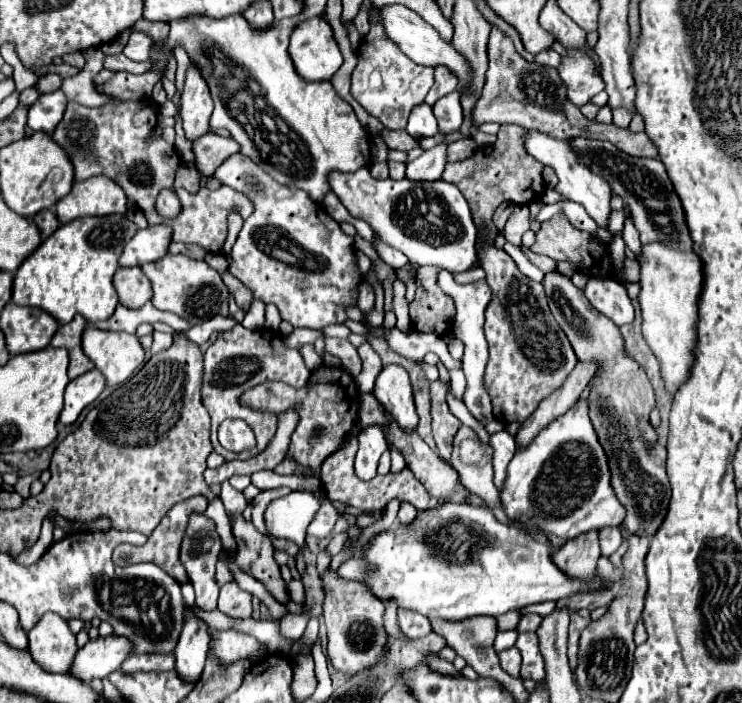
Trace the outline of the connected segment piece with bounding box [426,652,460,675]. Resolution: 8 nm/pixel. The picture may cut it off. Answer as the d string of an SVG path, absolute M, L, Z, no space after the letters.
M429 652L426 654L426 657L429 657L428 665L433 671L441 675L459 675L460 672L456 670L452 663L449 663L437 656L436 653Z

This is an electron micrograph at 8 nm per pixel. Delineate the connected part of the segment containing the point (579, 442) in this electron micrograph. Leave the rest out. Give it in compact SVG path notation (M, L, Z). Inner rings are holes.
M578 399L564 415L548 423L526 447L516 449L516 455L508 465L506 489L500 493L504 513L510 519L518 519L530 527L540 529L542 533L548 535L548 539L554 545L564 545L566 541L592 529L620 525L626 517L626 507L618 501L618 497L614 497L608 459L592 427L588 411L590 411L590 401Z

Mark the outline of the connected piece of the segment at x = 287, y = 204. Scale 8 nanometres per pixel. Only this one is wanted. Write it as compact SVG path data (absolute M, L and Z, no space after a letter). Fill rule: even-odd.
M242 153L228 157L216 169L214 177L218 177L222 185L230 185L232 189L246 193L254 203L254 213L244 221L242 231L232 247L234 263L230 265L230 273L234 273L234 277L240 279L256 299L274 303L282 319L292 327L324 329L334 323L344 323L344 307L356 305L356 285L362 281L354 261L354 239L344 235L340 225L322 207L318 207L318 203L310 201L308 193L278 185L278 181L262 173L262 169Z

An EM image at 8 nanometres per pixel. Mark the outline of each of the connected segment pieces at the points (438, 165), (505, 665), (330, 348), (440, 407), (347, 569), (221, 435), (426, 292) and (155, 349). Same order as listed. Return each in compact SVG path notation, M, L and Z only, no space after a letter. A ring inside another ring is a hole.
M448 143L436 145L432 149L426 149L418 159L410 161L406 167L406 177L412 181L434 181L440 179L444 173L444 167L448 163L446 159Z
M516 647L500 651L500 665L512 677L520 677L520 663L522 663L522 655Z
M328 337L328 339L326 339L326 351L328 351L330 355L336 355L336 357L342 361L342 365L344 365L344 369L346 369L348 373L360 373L362 361L360 361L360 357L358 357L358 353L356 353L356 347L352 347L348 339Z
M432 381L430 383L430 403L432 403L432 431L434 431L434 441L438 445L438 453L444 461L450 459L452 453L452 441L454 435L460 429L460 419L452 415L446 403L446 393L448 385L442 381Z
M358 555L352 557L350 561L346 561L346 563L338 569L338 573L340 573L342 577L346 577L346 579L360 581L360 577L362 577L362 559L360 559Z
M226 419L226 421L222 421L222 425L218 427L218 441L220 441L220 445L224 449L234 451L234 453L250 451L256 445L254 431L242 419Z
M438 267L416 269L416 297L410 303L410 317L416 331L434 331L444 335L452 329L454 303L436 283Z
M154 331L154 343L152 343L152 353L160 353L172 345L172 335Z

